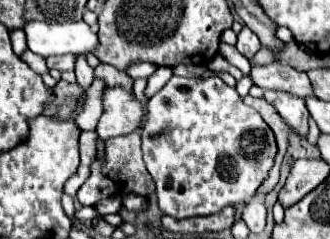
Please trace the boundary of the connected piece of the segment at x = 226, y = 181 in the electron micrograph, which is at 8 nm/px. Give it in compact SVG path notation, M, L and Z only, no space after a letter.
M173 75L167 85L147 101L147 121L141 129L143 161L155 181L159 207L165 215L187 219L213 215L227 205L247 203L259 185L267 179L277 153L275 135L257 111L247 107L235 87L223 83L217 75L203 79L185 79Z

